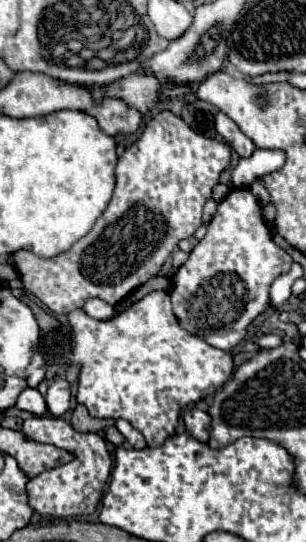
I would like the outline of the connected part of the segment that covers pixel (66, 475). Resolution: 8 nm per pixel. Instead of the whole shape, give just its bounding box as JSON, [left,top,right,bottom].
[23,417,111,517]

